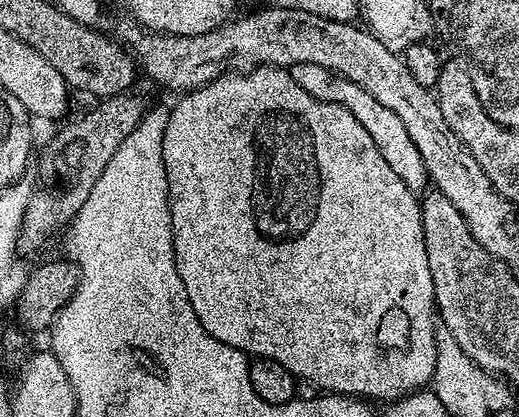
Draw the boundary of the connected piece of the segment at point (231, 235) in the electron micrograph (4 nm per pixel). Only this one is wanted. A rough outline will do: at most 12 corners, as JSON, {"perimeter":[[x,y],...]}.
{"perimeter":[[293,67],[167,107],[209,332],[341,397],[439,362],[417,204]]}

